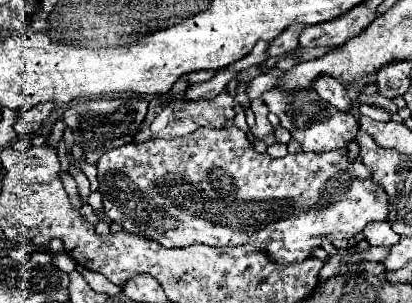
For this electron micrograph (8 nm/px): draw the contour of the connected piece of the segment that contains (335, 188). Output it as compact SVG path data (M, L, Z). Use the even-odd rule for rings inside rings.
M201 127L193 131L191 135L177 137L177 139L151 139L143 143L127 143L123 147L107 151L99 163L97 163L97 179L99 179L99 193L103 195L103 205L105 205L105 215L113 221L119 223L127 233L139 235L145 239L159 241L163 247L189 247L193 243L201 245L215 245L215 247L239 247L239 245L251 245L263 253L269 253L271 263L277 265L289 265L289 263L301 263L309 257L313 257L313 251L323 247L323 241L335 241L335 239L351 239L357 233L365 229L369 221L383 221L387 219L387 193L379 189L371 181L371 173L367 173L367 167L361 163L357 157L355 161L349 161L347 153L295 153L295 155L285 155L281 159L273 159L267 153L257 153L247 137L243 135L241 129L237 127L223 127L223 129L209 129Z

